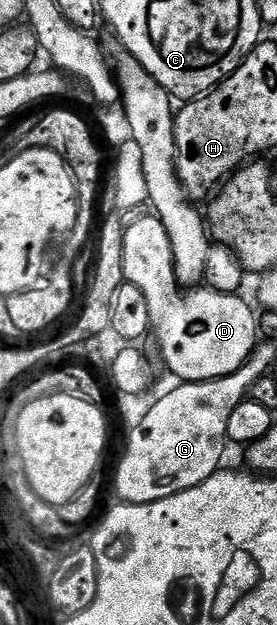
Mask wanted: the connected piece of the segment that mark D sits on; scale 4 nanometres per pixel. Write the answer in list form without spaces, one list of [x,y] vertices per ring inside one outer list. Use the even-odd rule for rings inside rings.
[[[147,213],[143,219],[138,219],[134,224],[129,224],[124,233],[124,273],[126,274],[126,282],[136,285],[136,289],[140,289],[140,293],[144,293],[144,297],[148,297],[148,313],[150,314],[150,325],[154,337],[158,337],[160,347],[162,349],[162,359],[166,362],[166,367],[172,374],[178,378],[178,381],[185,381],[188,383],[209,383],[212,379],[222,379],[225,375],[236,373],[243,367],[248,360],[250,354],[253,353],[254,348],[260,342],[260,319],[254,311],[241,298],[241,294],[235,293],[233,295],[225,295],[219,291],[212,291],[209,289],[190,289],[187,295],[182,295],[183,288],[178,282],[178,278],[174,276],[174,258],[172,257],[172,245],[168,245],[168,233],[164,233],[164,225],[153,214]]]

